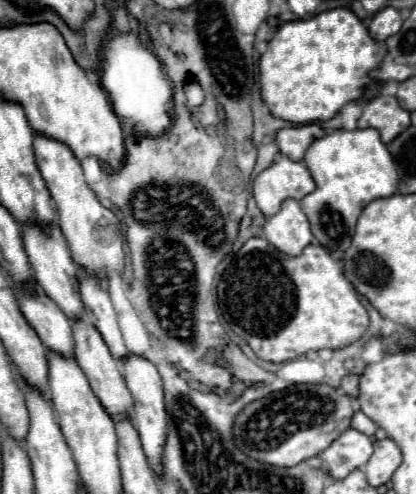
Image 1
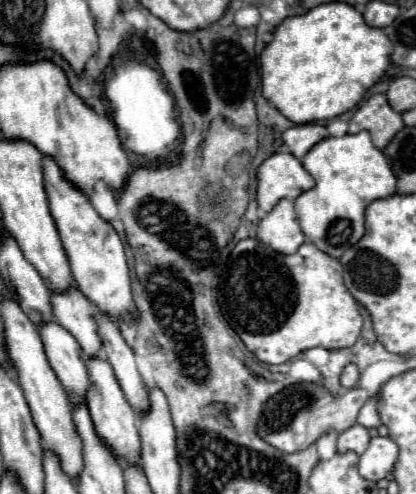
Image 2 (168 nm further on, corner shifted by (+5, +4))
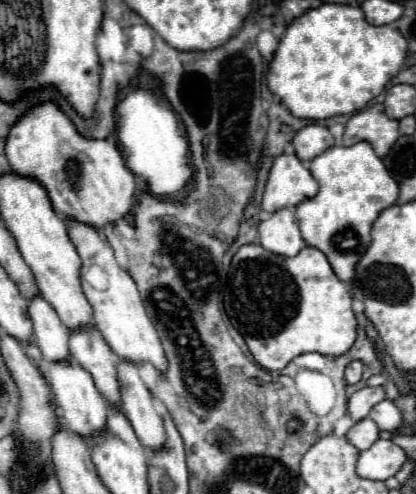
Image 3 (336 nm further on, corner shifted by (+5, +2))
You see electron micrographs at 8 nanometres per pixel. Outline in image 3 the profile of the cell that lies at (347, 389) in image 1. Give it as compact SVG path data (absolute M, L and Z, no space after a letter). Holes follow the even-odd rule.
M352 361L348 367L346 367L346 381L348 383L358 383L362 379L362 361Z

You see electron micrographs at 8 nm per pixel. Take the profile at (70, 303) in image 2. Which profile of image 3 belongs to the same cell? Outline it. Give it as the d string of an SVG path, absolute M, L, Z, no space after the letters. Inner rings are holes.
M96 327L82 331L70 331L70 353L94 379L98 391L110 405L120 405L120 385L116 377L118 355L110 351L110 345L102 339Z

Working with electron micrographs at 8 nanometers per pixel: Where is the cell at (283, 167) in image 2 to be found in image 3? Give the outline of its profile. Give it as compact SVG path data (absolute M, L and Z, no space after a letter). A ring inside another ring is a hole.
M280 155L274 159L264 187L262 209L274 213L284 207L294 207L318 193L318 181L296 155Z

